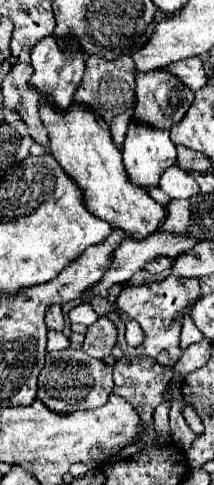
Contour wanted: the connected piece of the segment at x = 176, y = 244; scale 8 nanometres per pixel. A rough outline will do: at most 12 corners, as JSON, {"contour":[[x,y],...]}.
{"contour":[[169,234],[127,238],[113,254],[109,272],[91,288],[109,296],[157,256],[177,258],[197,240]]}

